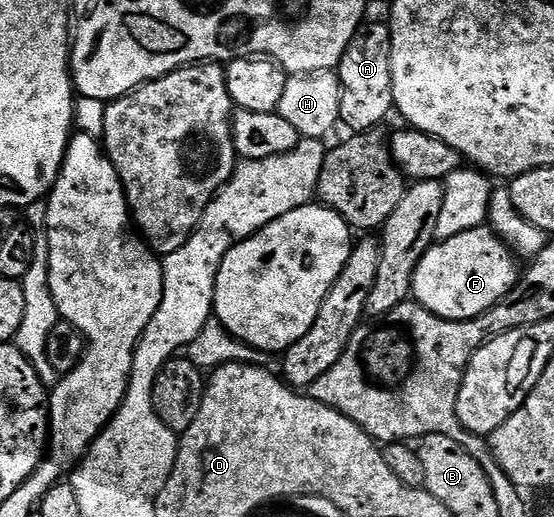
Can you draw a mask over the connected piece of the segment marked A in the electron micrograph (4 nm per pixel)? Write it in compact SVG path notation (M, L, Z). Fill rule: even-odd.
M362 22L335 70L341 82L341 118L353 133L372 131L394 110L391 89L391 33L388 22Z

